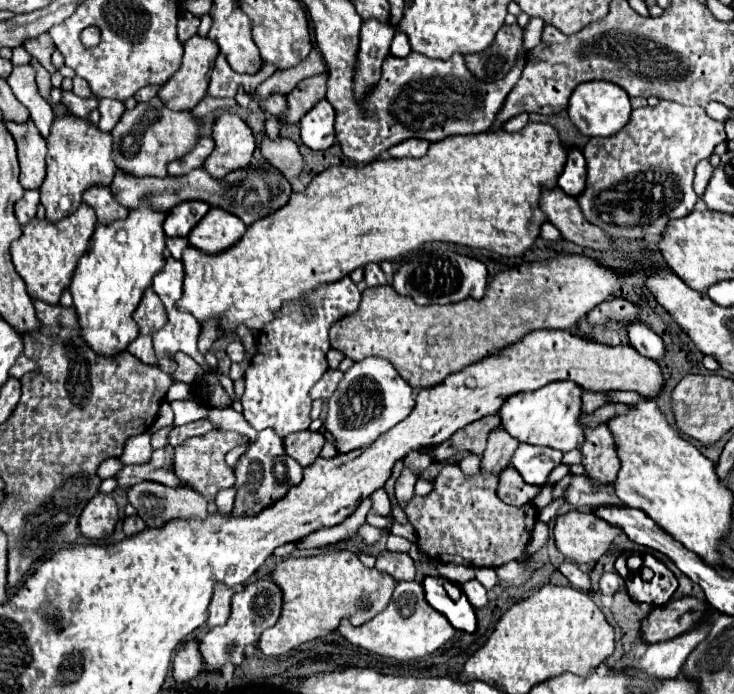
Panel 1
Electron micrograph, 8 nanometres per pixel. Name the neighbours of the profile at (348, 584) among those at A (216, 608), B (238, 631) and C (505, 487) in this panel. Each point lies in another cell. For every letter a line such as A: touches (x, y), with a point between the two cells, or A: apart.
A: apart
B: touches (281, 606)
C: apart

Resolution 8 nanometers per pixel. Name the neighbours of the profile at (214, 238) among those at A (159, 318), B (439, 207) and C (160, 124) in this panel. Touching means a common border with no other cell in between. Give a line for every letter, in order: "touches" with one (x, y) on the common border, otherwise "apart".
A: apart
B: touches (220, 251)
C: apart

